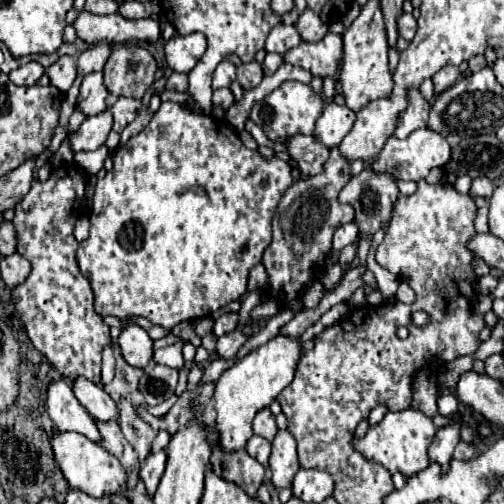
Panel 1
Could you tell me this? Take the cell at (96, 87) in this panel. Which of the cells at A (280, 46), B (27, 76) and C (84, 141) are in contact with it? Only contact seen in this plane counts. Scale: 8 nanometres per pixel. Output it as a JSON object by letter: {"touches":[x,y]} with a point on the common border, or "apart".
{"A":"apart","B":"apart","C":{"touches":[97,113]}}

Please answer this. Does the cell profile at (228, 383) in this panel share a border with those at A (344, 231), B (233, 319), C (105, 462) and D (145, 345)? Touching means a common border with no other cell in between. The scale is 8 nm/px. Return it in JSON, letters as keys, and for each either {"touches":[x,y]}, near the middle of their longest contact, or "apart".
{"A":"apart","B":"apart","C":"apart","D":"apart"}

